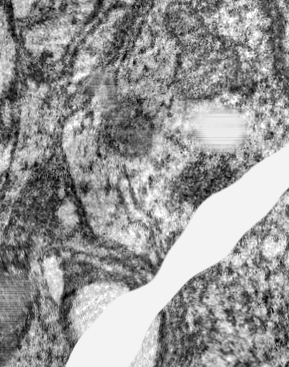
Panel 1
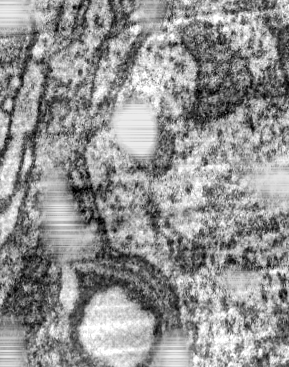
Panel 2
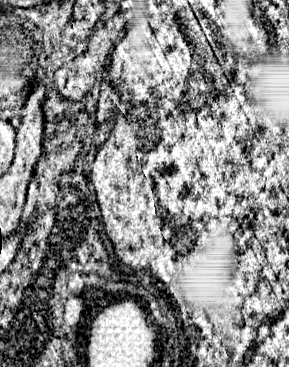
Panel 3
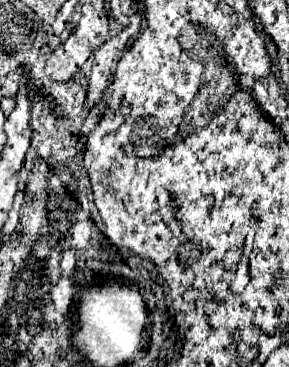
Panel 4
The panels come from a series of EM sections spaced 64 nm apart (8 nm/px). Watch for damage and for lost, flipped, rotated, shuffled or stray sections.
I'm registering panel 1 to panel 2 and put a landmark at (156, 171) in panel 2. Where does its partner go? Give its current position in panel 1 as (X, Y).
(129, 148)

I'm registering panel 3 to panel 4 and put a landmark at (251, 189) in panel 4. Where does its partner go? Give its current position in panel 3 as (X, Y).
(244, 174)

